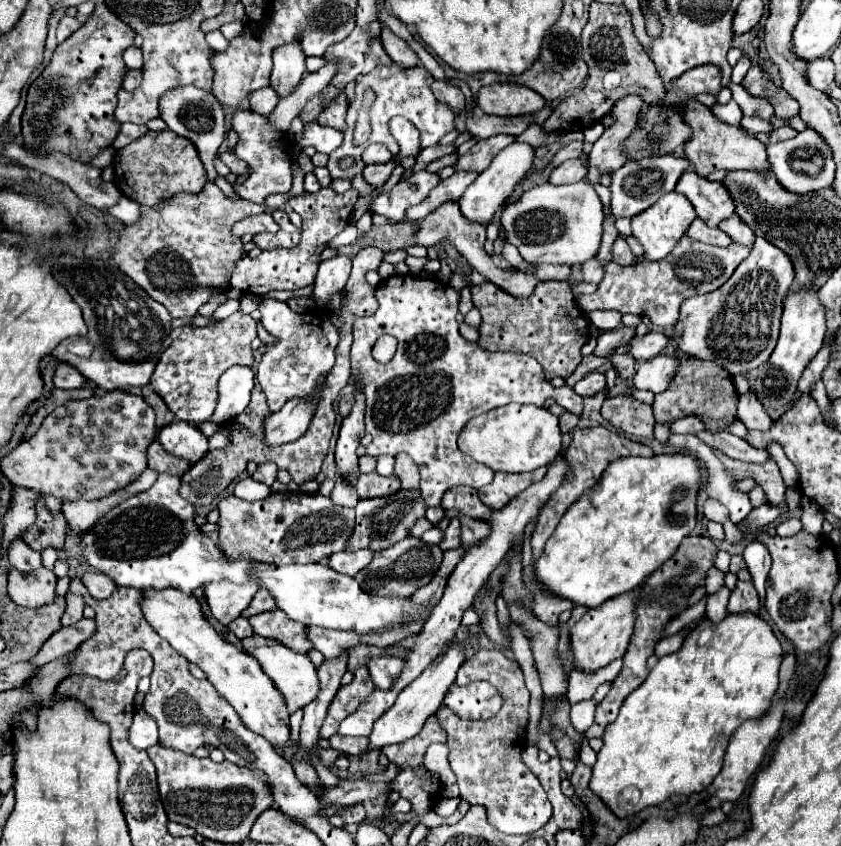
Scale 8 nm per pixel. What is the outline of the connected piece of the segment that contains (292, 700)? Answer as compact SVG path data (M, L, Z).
M271 645L271 647L255 647L247 651L249 655L253 655L261 669L269 675L269 679L273 681L273 685L279 689L279 693L285 699L285 705L289 709L289 713L295 713L297 709L305 707L307 703L311 703L315 699L315 695L319 693L319 679L317 679L317 671L313 667L313 663L309 661L309 657L299 655L295 651L289 651L283 645Z

